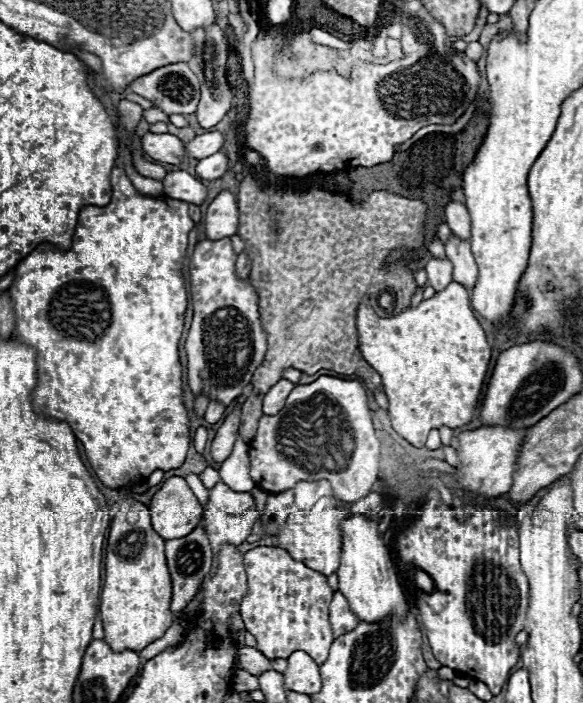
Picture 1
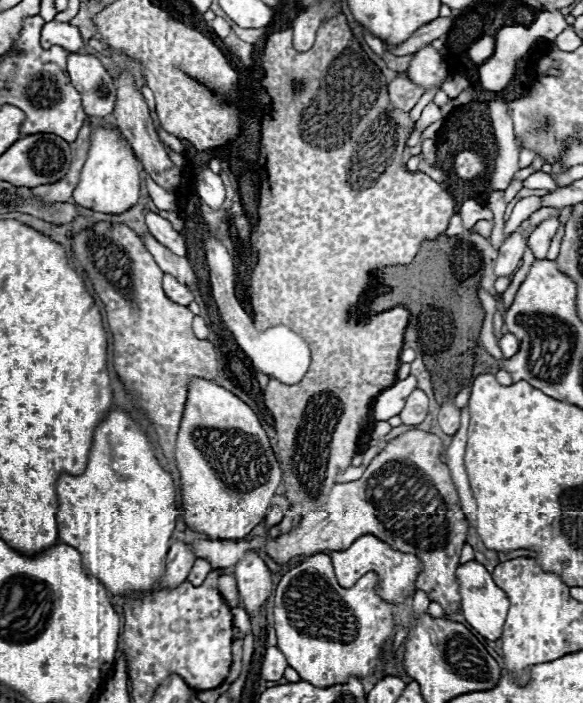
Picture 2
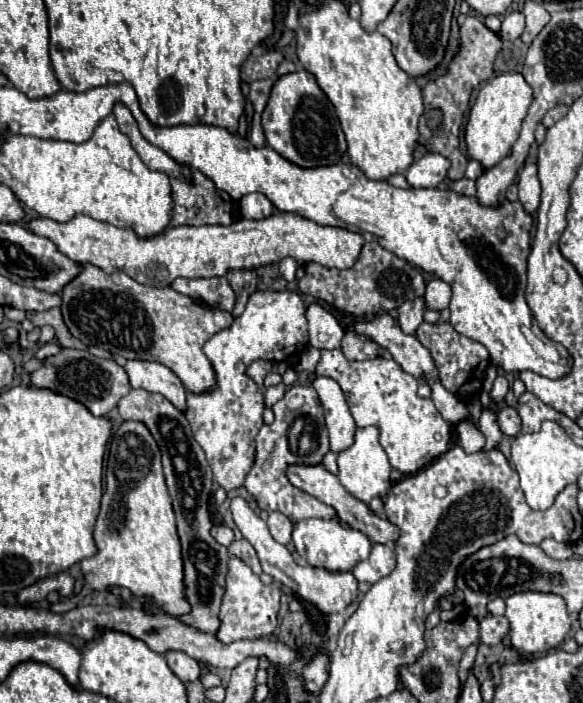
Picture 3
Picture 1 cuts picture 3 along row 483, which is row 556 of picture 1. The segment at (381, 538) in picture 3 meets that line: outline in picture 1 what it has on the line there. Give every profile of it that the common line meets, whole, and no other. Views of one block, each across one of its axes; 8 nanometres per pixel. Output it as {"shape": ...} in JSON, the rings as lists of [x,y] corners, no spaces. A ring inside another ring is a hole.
{"shape":[[[326,508],[318,514],[312,512],[292,512],[280,530],[274,532],[278,540],[278,548],[284,548],[294,560],[302,562],[326,576],[334,574],[340,566],[340,552],[342,552],[342,534],[340,534],[340,520],[344,518],[342,512],[334,508]]]}

